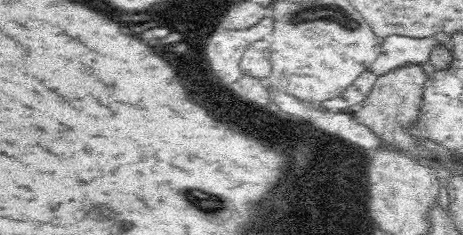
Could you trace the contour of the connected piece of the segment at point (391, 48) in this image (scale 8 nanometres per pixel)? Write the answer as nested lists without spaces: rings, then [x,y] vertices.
[[[388,38],[382,43],[380,55],[371,65],[370,72],[379,76],[407,68],[408,66],[427,66],[431,52],[435,49],[434,40],[423,42],[407,38]]]

